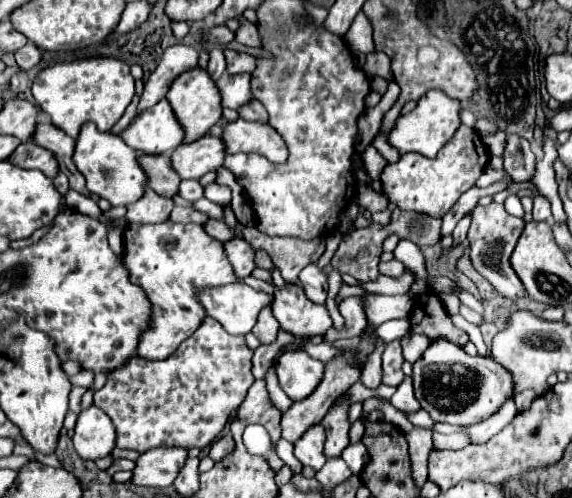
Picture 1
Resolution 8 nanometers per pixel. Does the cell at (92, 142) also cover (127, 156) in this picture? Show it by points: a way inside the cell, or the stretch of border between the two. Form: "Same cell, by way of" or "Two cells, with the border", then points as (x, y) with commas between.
Same cell, by way of (92, 137)

